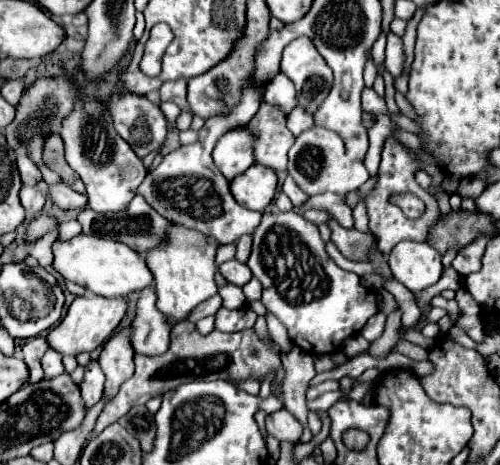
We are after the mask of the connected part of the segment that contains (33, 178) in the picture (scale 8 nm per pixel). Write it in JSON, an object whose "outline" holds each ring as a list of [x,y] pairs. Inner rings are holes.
{"outline":[[[19,155],[17,157],[17,167],[19,167],[23,183],[27,183],[27,185],[37,185],[43,179],[41,171],[37,169],[37,165],[27,155]]]}

